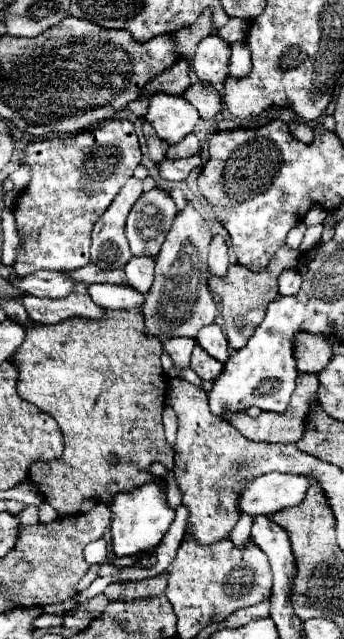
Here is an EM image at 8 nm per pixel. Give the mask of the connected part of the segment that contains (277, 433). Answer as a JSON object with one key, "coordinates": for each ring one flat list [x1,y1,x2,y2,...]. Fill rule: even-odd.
{"coordinates":[[300,373,298,375,298,383,296,383,296,391,292,393,292,401,290,401,290,405,288,405,288,409,284,413,266,413,266,411,262,411,262,415,250,417,246,411,226,411,224,413,224,419,228,419,244,437,248,437,252,441,296,443,302,437,302,431,304,431,304,415,306,415,306,409,308,409,310,399,316,397,316,389,318,389,316,375]]}

